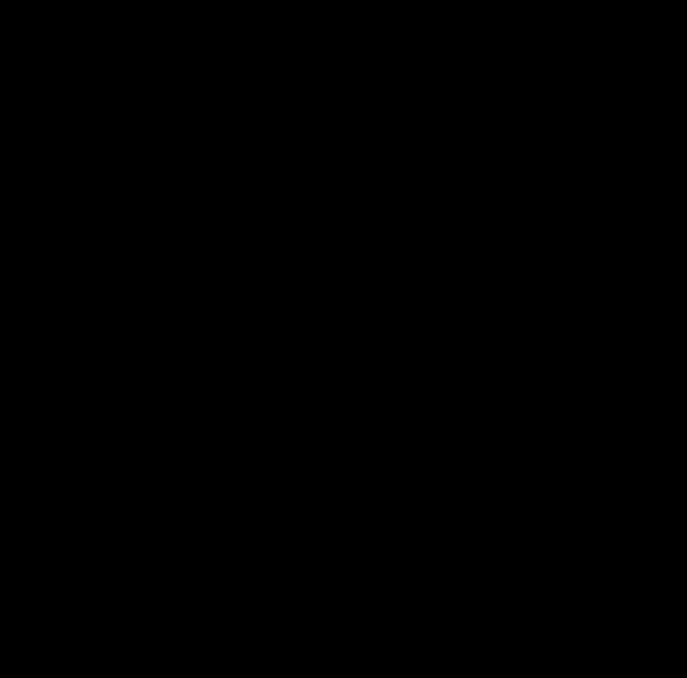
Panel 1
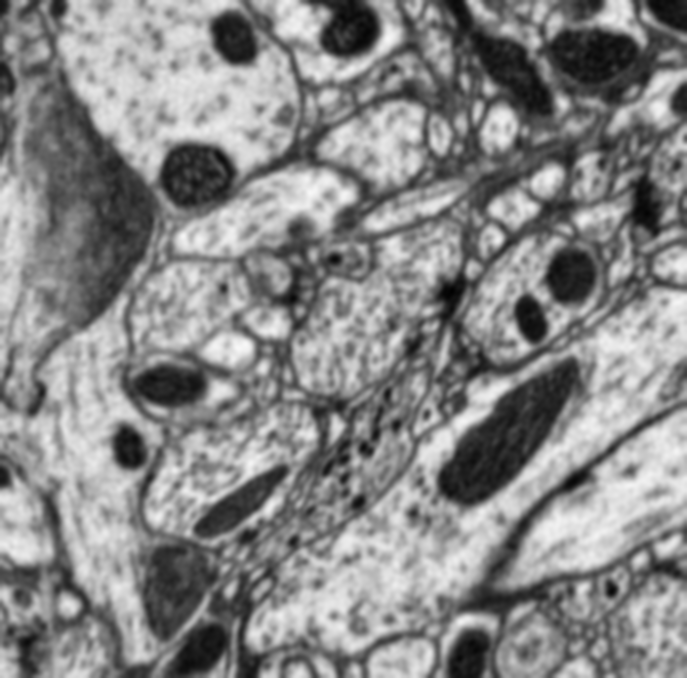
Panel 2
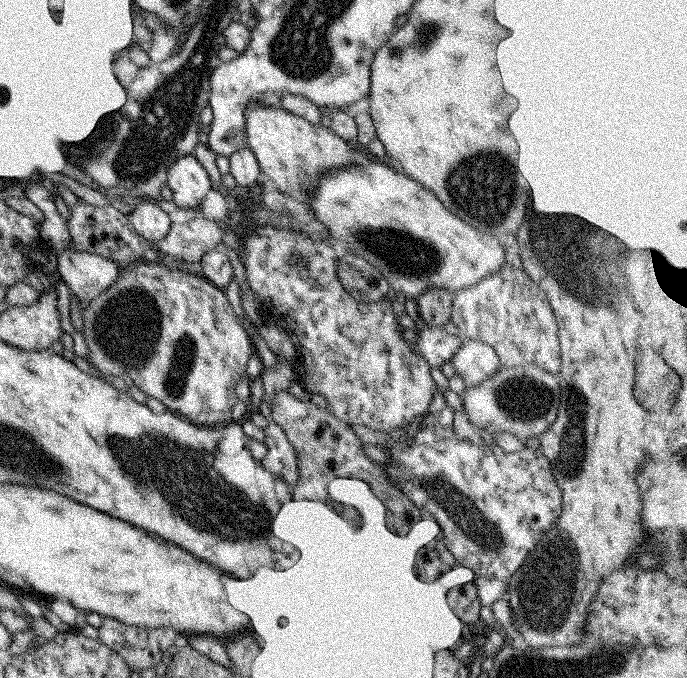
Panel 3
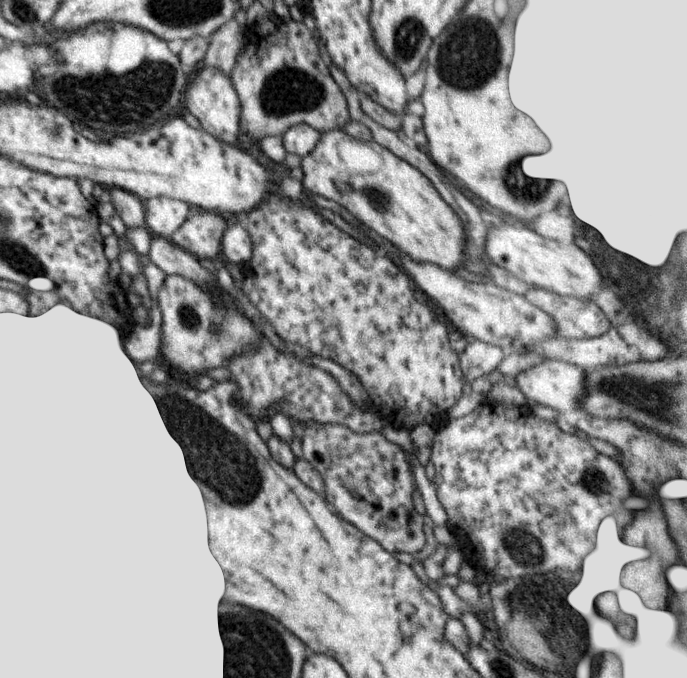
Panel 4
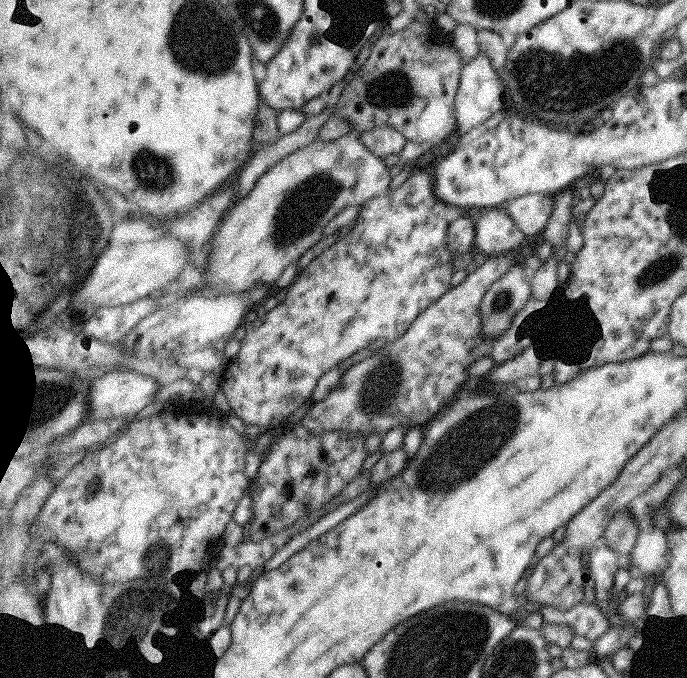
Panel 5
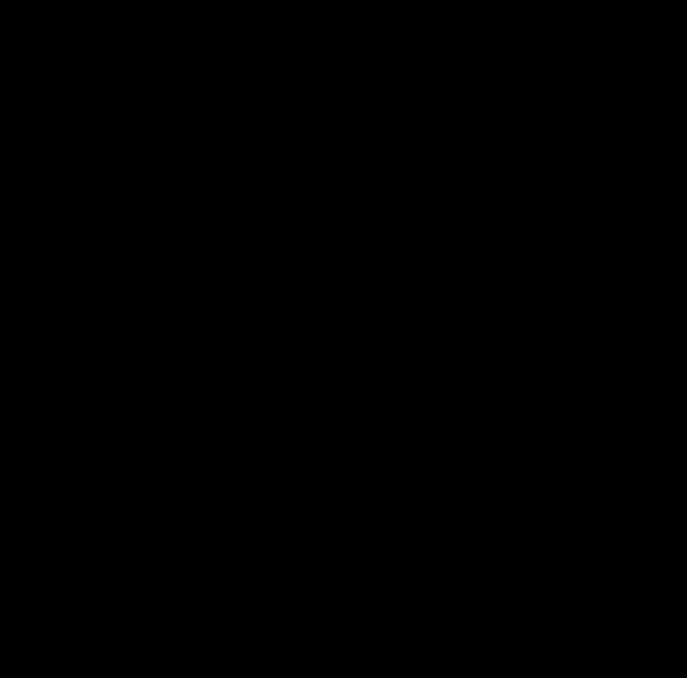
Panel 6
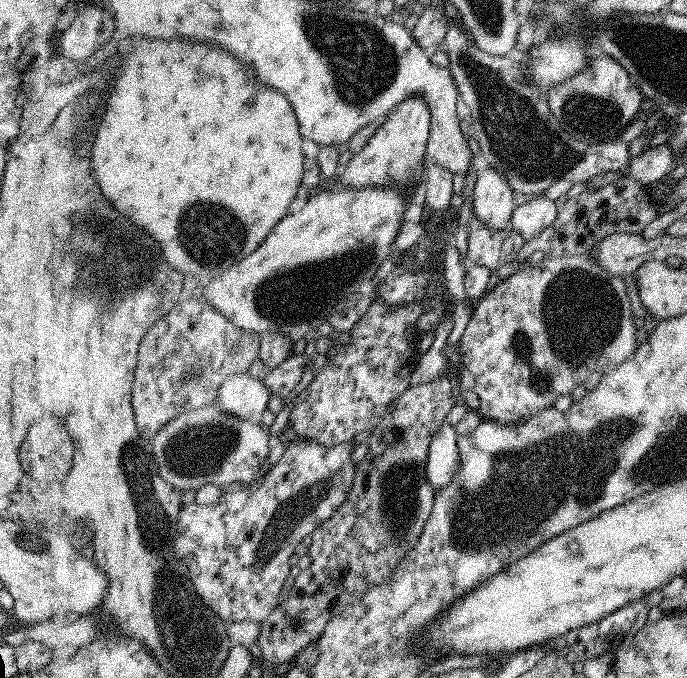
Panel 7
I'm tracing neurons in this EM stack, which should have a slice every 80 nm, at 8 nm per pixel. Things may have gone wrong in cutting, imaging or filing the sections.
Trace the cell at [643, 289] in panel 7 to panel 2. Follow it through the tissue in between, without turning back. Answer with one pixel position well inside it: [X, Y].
[686, 264]

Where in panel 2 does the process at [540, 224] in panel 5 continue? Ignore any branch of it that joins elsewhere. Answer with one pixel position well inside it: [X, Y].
[548, 182]

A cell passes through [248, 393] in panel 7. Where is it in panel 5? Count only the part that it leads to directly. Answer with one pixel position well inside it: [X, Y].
[119, 394]

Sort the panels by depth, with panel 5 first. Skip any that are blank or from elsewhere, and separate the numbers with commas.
5, 4, 2, 3, 7

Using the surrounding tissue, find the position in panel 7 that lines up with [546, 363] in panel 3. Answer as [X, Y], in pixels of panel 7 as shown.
[156, 415]

